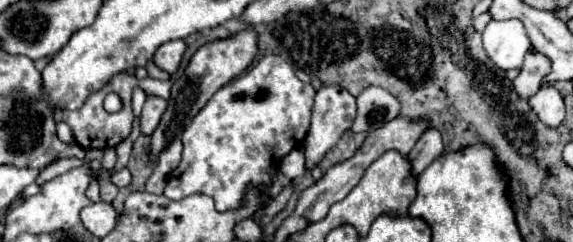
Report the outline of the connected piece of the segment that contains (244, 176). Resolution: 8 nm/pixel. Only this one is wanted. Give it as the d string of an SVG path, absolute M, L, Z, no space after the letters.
M266 55L262 57L252 69L248 69L244 75L232 79L228 85L218 89L212 99L198 111L198 115L192 119L192 123L186 127L182 133L182 143L184 143L184 153L178 169L170 175L164 195L172 201L180 201L188 195L194 193L204 193L214 197L216 209L228 211L234 209L242 203L244 189L248 183L252 185L268 185L270 175L268 169L276 167L280 159L298 147L306 131L310 127L312 119L312 105L314 105L314 87L308 83L302 83L294 67L288 65L284 59L276 55Z

